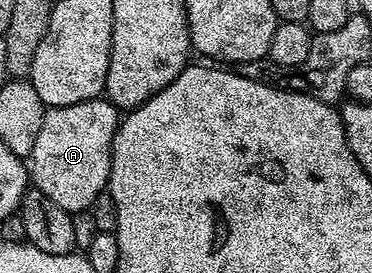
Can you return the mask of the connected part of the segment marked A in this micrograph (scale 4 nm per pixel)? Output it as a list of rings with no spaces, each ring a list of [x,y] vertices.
[[[105,97],[47,109],[44,121],[40,121],[40,133],[36,133],[36,145],[32,145],[28,156],[33,186],[56,201],[60,209],[71,213],[89,211],[96,197],[107,190],[110,154],[119,122],[119,108]]]

